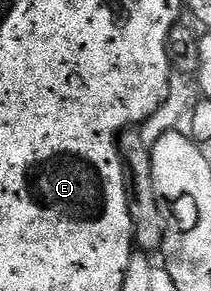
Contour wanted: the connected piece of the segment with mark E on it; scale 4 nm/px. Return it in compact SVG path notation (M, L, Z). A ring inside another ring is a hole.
M78 147L70 151L58 151L58 155L49 155L47 159L38 159L38 163L30 163L30 168L26 170L26 195L30 195L30 203L34 203L34 207L42 207L42 211L50 211L50 215L58 215L58 219L70 219L70 223L82 223L92 218L102 219L102 215L106 215L106 183L102 183L102 171L98 171L98 167L94 167L94 163L86 159L86 155L80 154Z

